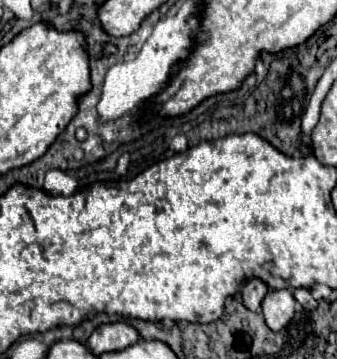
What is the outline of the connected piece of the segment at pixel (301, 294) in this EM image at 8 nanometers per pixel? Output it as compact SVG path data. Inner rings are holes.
M295 289L293 291L293 297L307 309L307 311L313 311L317 307L317 301L311 297L311 293L307 289Z

